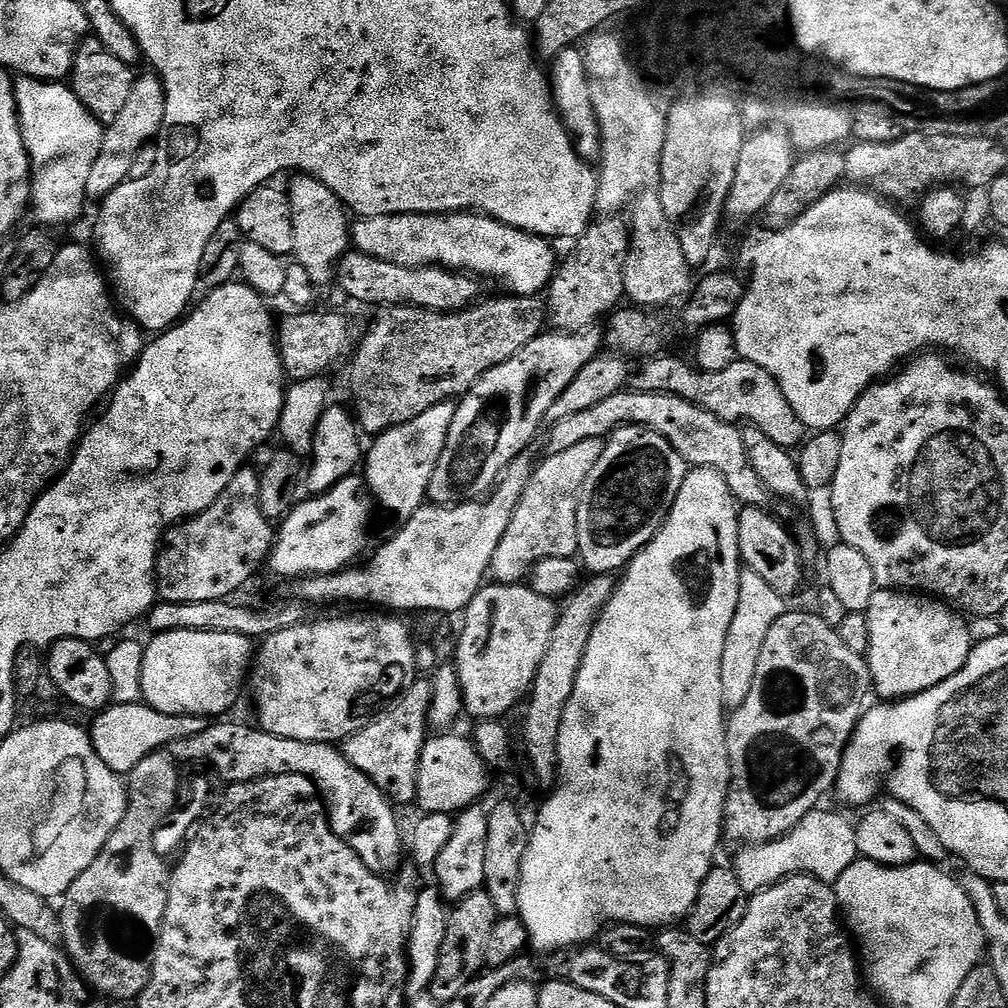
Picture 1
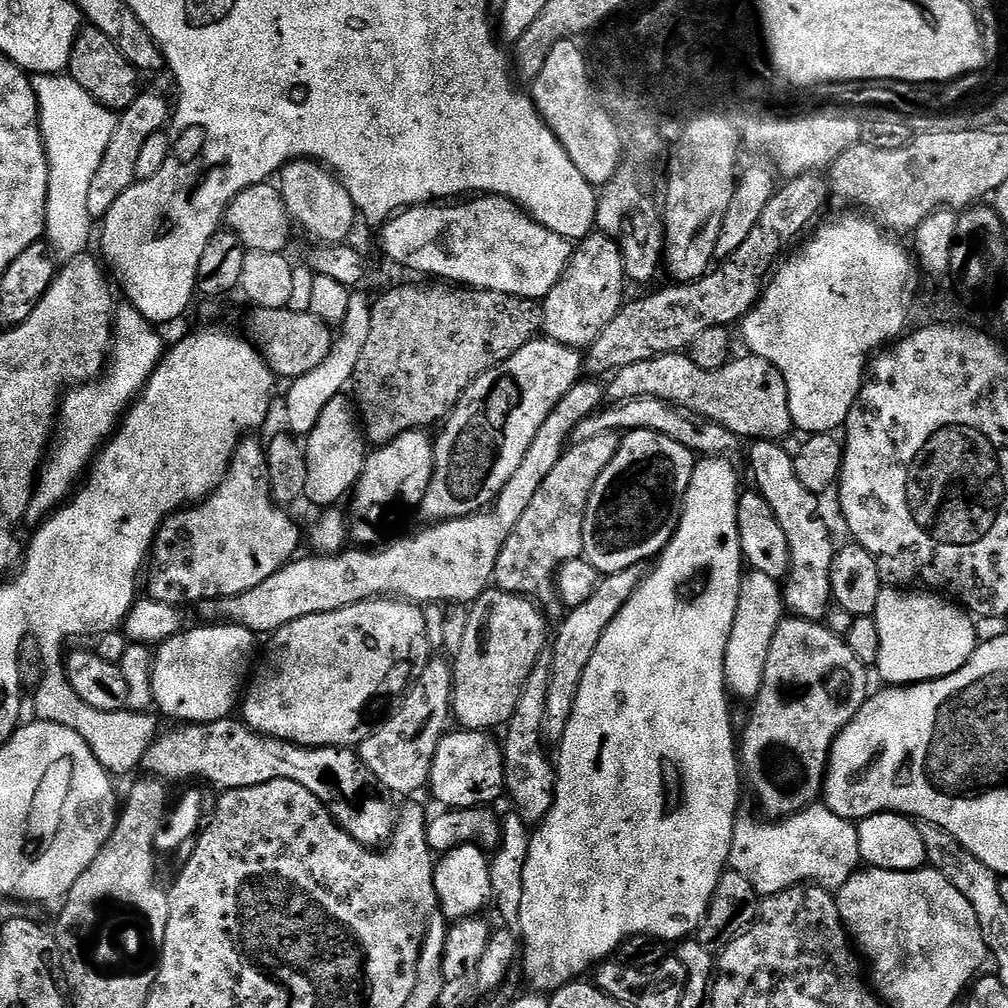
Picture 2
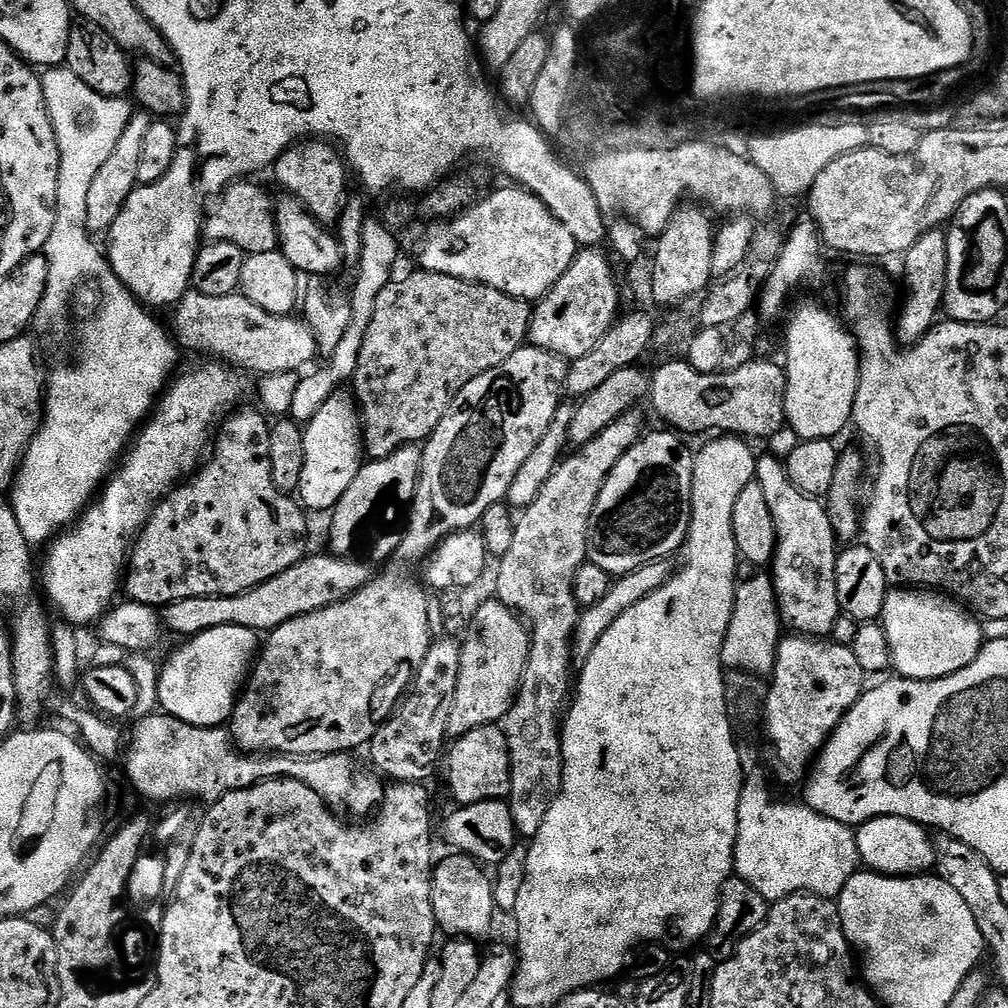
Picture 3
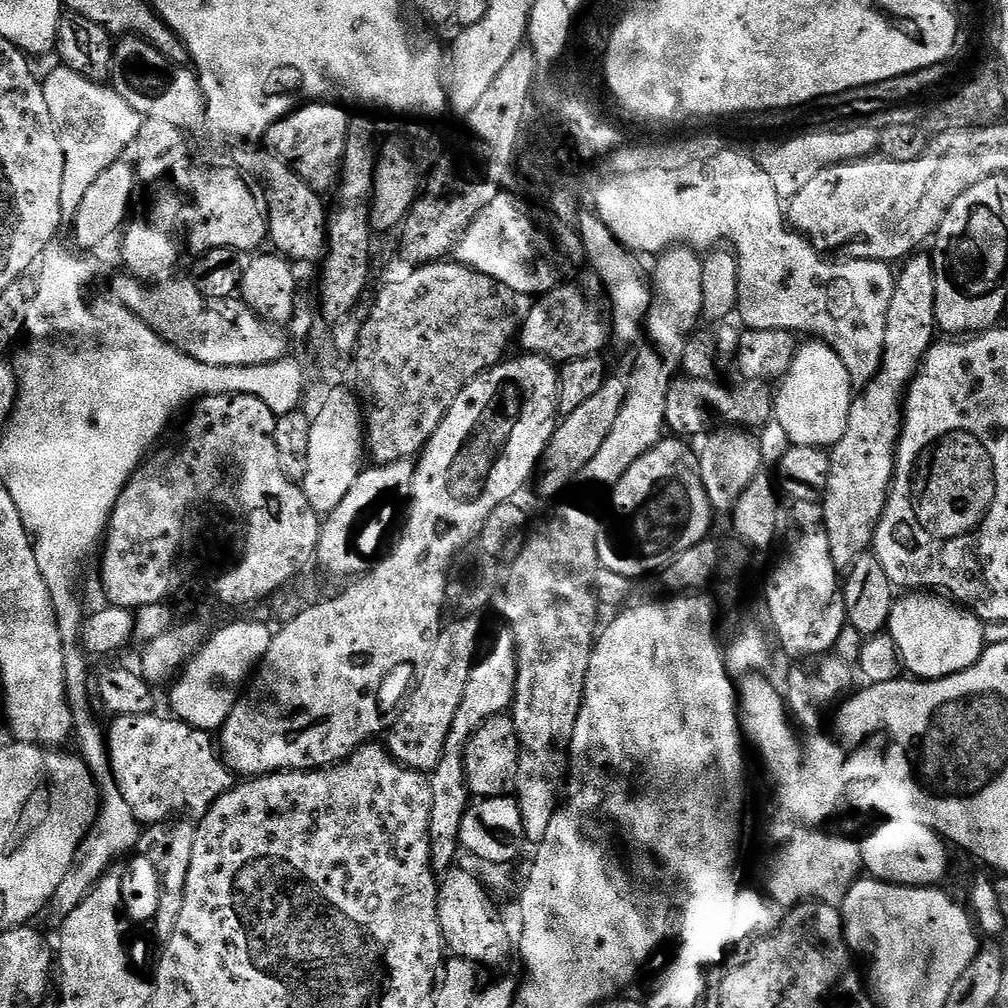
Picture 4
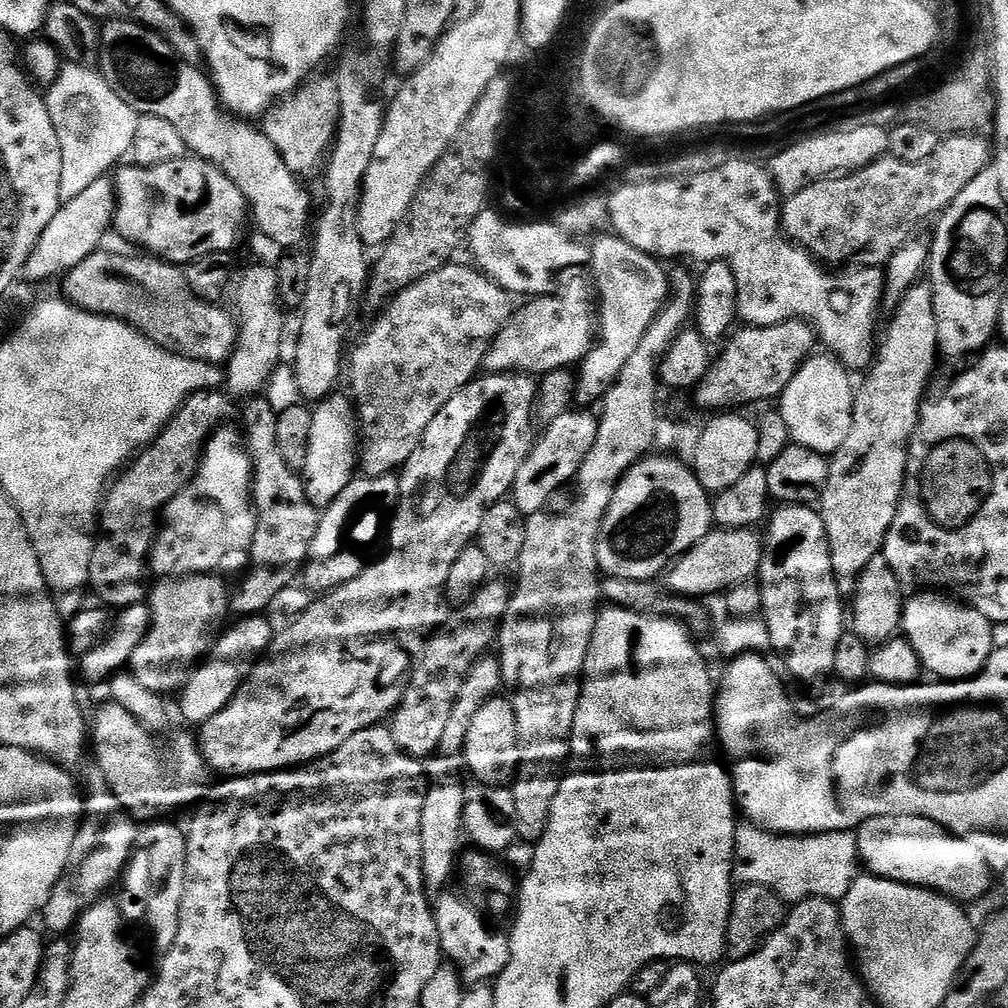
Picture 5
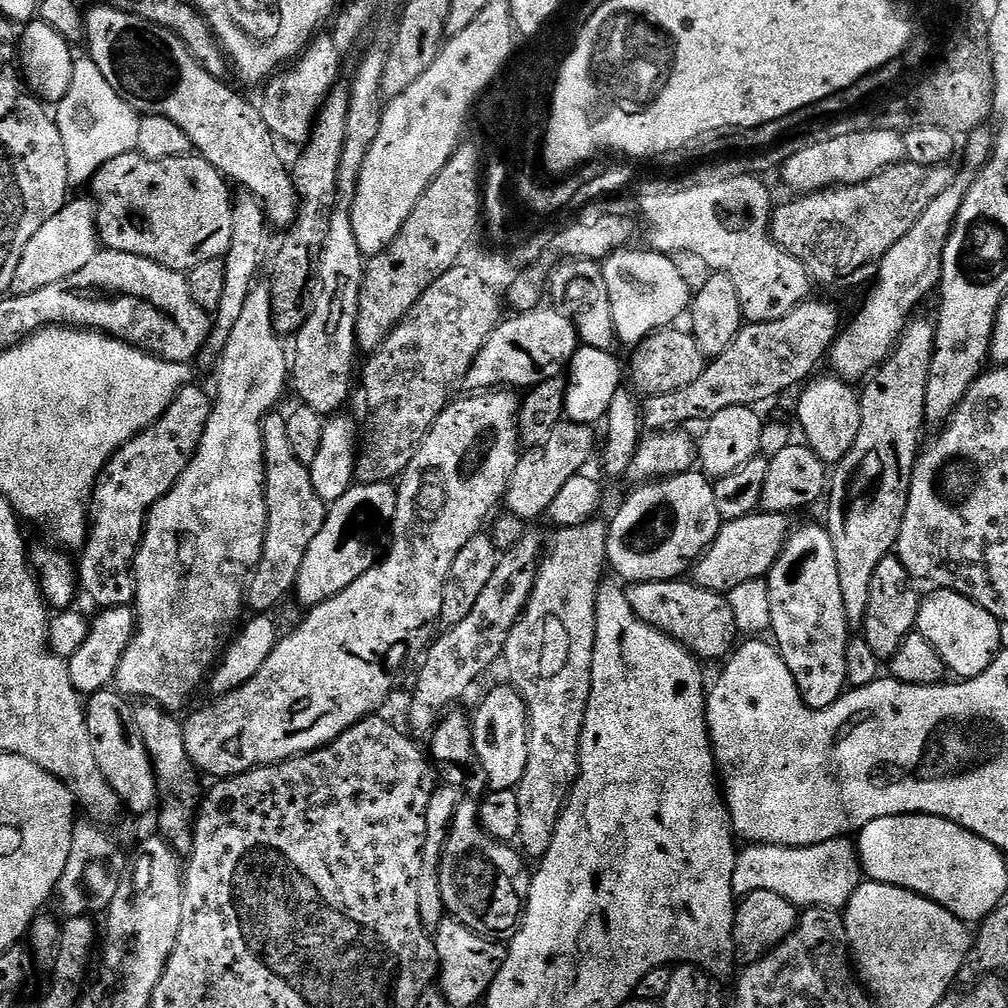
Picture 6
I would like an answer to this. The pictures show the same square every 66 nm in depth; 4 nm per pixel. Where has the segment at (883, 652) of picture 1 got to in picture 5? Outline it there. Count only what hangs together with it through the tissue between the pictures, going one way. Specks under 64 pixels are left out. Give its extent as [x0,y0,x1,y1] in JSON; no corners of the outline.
[902,590,994,682]

